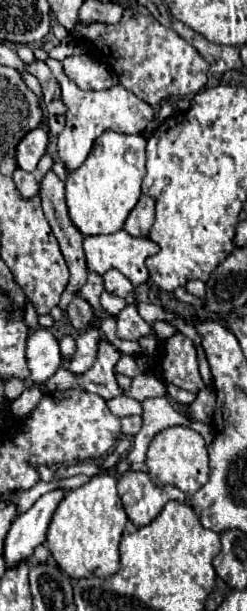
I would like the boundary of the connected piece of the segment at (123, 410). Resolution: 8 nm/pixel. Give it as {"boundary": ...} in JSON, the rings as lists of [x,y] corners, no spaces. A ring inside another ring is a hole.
{"boundary":[[[121,395],[121,397],[115,397],[111,401],[107,401],[109,409],[117,415],[117,417],[127,417],[127,415],[143,415],[143,407],[139,401],[127,397],[127,395]]]}

